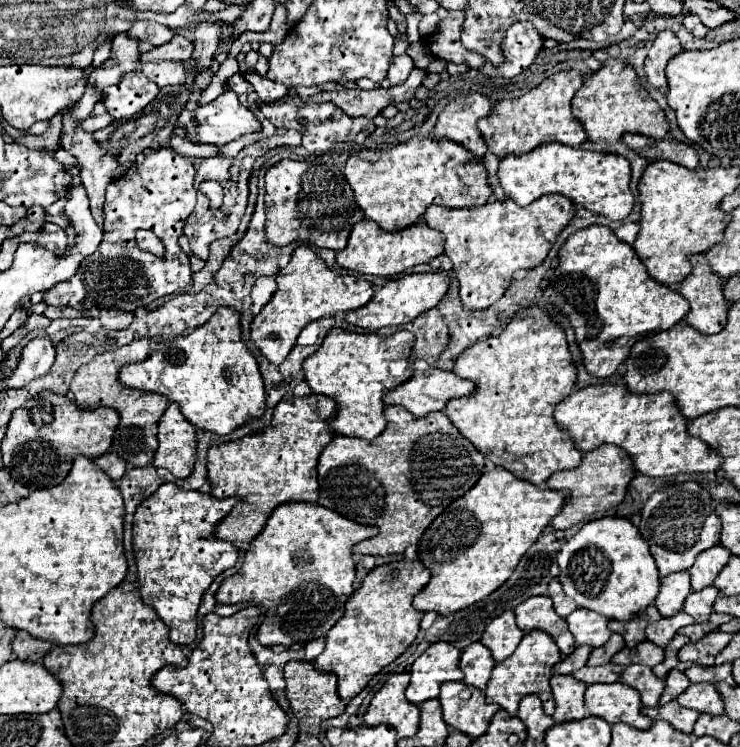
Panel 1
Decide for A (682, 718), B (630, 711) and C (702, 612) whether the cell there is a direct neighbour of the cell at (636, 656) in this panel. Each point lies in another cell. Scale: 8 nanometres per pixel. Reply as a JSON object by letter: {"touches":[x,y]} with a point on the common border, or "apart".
{"A":"apart","B":"apart","C":"apart"}

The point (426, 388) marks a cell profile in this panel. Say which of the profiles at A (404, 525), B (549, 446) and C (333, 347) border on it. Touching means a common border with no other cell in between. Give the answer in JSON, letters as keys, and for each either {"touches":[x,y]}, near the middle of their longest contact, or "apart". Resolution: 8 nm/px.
{"A":{"touches":[412,413]},"B":{"touches":[461,396]},"C":{"touches":[394,387]}}

